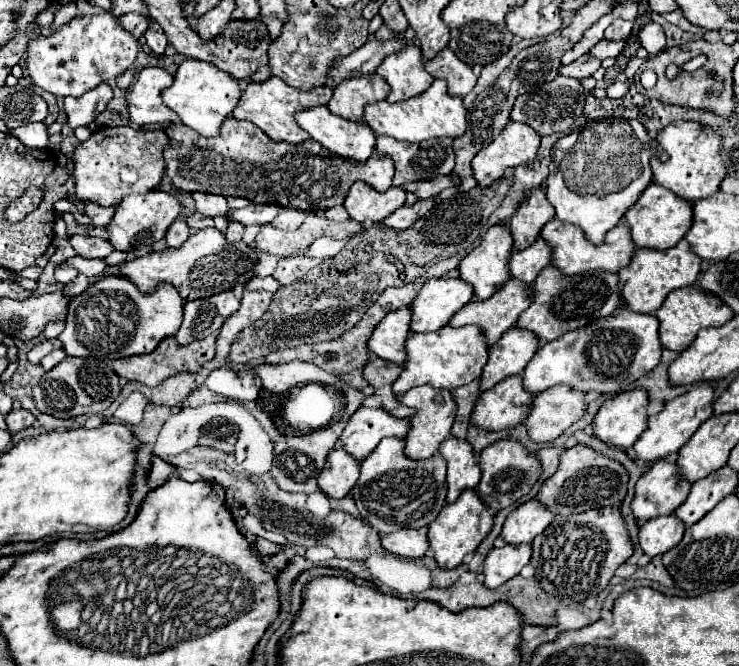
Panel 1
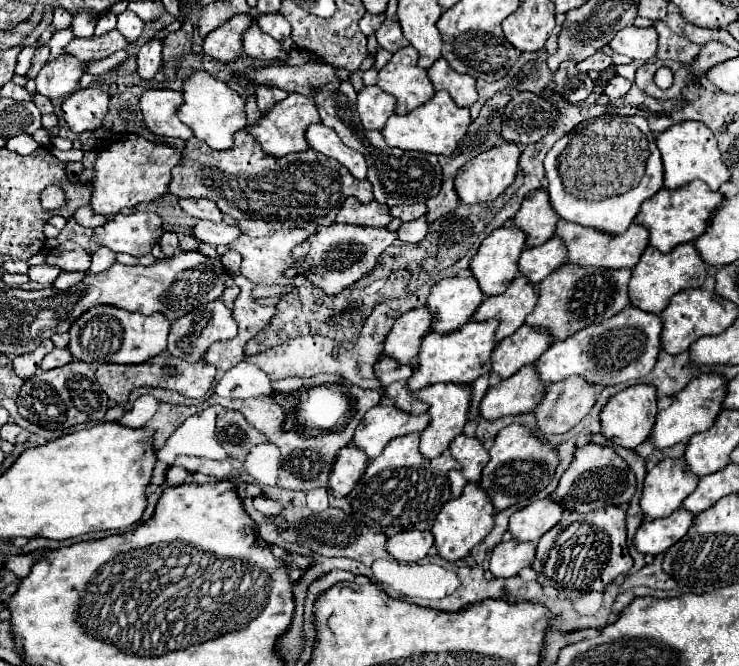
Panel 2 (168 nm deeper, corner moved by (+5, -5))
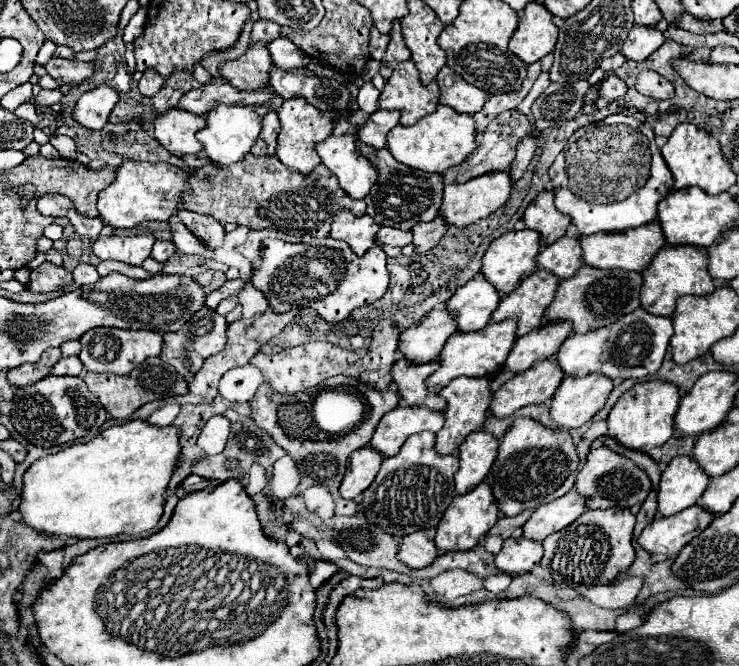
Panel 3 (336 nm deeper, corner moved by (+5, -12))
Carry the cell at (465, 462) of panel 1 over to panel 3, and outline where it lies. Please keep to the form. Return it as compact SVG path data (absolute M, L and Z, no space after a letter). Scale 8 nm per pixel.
M477 430L459 446L461 466L455 474L457 494L465 494L483 482L497 456L499 440L485 430Z

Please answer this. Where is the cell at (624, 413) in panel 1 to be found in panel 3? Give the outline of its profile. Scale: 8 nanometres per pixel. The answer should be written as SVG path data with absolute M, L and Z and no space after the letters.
M651 380L635 384L611 408L607 418L609 436L619 440L623 446L641 452L649 452L655 446L663 446L673 436L673 418L679 408L679 400L681 400L679 388L671 382Z

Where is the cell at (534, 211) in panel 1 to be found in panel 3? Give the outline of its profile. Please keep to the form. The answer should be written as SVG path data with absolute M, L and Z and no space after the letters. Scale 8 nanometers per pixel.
M545 190L541 192L535 202L531 202L525 210L523 216L527 228L537 230L541 234L541 242L545 246L553 244L555 240L559 240L561 236L565 236L571 218L567 214L561 214L555 204L553 204L553 192Z

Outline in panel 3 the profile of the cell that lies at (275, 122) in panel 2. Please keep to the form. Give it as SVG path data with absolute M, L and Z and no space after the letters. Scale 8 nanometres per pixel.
M289 98L285 104L277 110L281 132L279 132L279 144L277 144L277 158L301 174L309 174L317 164L321 164L321 158L315 152L315 144L323 142L333 132L333 112L321 112L313 104L301 98Z

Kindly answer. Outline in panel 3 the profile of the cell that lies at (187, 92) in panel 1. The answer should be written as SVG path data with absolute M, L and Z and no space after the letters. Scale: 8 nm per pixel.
M221 104L213 112L209 112L207 126L201 132L197 132L197 140L203 142L205 152L209 154L209 158L213 162L223 164L223 166L231 166L249 154L259 132L261 132L261 116L255 112L255 108Z

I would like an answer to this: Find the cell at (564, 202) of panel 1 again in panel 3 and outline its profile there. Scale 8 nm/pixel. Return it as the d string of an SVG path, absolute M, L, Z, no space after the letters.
M611 114L611 116L603 118L601 124L629 124L629 128L637 128L637 132L641 132L641 136L645 136L645 140L649 140L649 180L645 180L645 184L641 184L641 188L637 188L637 192L629 192L629 196L625 196L625 200L617 200L617 204L585 204L585 200L581 200L581 196L573 196L573 192L569 192L569 156L565 156L565 152L561 152L549 168L549 178L553 182L553 192L555 192L555 206L563 214L571 216L579 234L583 234L583 236L597 234L597 232L621 232L627 228L637 228L637 226L653 222L657 218L659 202L669 194L669 190L673 190L673 174L667 168L667 164L655 144L655 134L651 128L647 128L639 120L625 116L625 114Z

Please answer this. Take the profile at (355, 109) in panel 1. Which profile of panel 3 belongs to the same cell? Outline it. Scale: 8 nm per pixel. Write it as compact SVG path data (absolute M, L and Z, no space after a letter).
M377 110L369 116L365 126L359 130L359 140L373 148L387 146L387 132L399 124L399 112L393 110Z

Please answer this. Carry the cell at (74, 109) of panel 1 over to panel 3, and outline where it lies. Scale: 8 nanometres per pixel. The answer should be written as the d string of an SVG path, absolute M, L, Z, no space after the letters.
M101 84L79 98L73 110L73 118L85 128L101 130L107 124L107 118L113 106L117 104L117 100L119 100L119 92L107 84Z

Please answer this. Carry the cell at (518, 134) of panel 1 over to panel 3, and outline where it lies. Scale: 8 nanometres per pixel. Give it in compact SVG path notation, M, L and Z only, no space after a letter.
M493 172L489 176L477 176L473 180L469 180L469 184L449 184L443 190L443 202L439 208L439 216L445 220L445 224L449 226L457 226L457 228L465 228L481 218L491 216L497 208L501 208L509 194L511 194L511 182L507 172Z

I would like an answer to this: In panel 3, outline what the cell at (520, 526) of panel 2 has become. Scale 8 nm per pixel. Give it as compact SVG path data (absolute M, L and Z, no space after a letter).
M577 490L539 506L523 526L523 534L531 540L545 540L549 534L567 528L587 510L587 500Z

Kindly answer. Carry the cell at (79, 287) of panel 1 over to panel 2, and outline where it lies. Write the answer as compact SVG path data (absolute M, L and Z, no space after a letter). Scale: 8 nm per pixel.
M61 273L61 275L53 281L53 287L55 287L55 289L65 291L65 289L69 289L69 287L77 285L83 277L85 277L85 273Z

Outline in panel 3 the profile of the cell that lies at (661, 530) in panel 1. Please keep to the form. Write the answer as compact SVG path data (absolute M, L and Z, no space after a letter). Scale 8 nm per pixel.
M697 504L673 516L655 518L649 528L641 532L639 544L651 554L677 558L681 548L687 546L699 532L703 532L713 518L715 516L711 512L699 508Z

